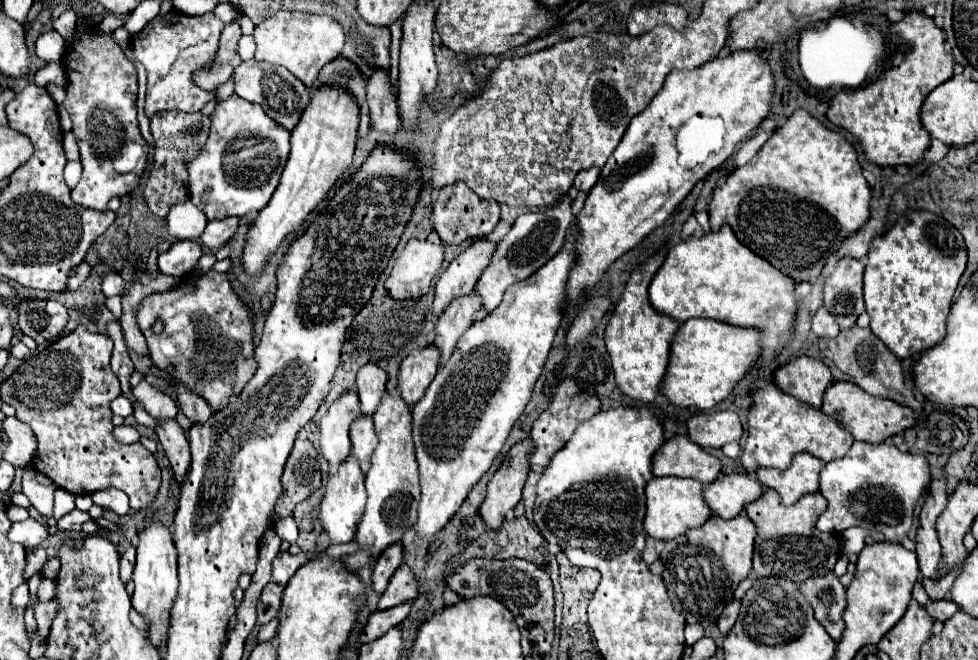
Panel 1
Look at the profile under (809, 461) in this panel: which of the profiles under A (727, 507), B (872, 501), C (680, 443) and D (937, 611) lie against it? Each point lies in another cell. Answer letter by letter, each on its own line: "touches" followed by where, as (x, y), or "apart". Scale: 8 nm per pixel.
A: touches (759, 481)
B: touches (819, 477)
C: apart
D: apart

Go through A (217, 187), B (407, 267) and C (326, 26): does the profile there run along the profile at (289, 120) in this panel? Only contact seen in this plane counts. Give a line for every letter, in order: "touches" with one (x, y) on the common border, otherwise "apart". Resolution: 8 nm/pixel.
A: touches (263, 111)
B: apart
C: touches (287, 70)

